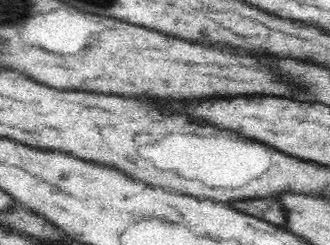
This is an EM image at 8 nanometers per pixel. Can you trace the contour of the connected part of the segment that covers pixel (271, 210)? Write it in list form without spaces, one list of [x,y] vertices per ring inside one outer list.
[[[265,197],[263,200],[237,201],[227,205],[240,213],[257,217],[279,228],[285,229],[289,225],[287,206],[273,197]]]

